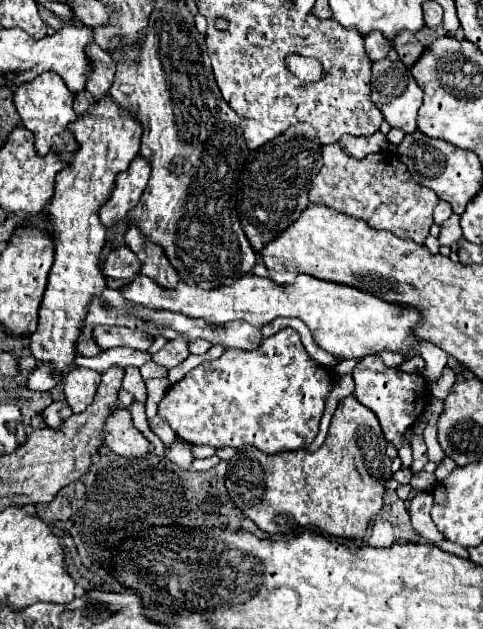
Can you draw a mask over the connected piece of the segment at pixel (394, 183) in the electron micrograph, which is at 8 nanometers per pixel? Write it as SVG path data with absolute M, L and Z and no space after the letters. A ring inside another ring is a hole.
M339 144L323 146L323 168L315 176L311 188L309 188L309 200L313 204L325 204L341 214L365 220L371 228L377 230L389 230L399 238L413 240L417 244L425 244L425 238L429 236L429 228L433 224L433 210L439 204L439 198L433 190L425 186L419 186L413 182L407 166L399 160L393 152L375 152L365 156L363 160L355 160L341 152Z

